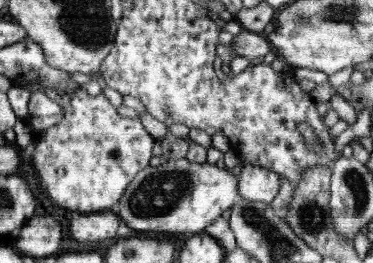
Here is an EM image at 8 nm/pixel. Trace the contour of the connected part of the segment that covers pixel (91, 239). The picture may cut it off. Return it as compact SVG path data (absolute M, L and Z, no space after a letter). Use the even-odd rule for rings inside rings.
M92 212L72 222L69 238L72 242L94 244L100 240L105 241L116 237L118 226L120 226L120 218L117 213Z

